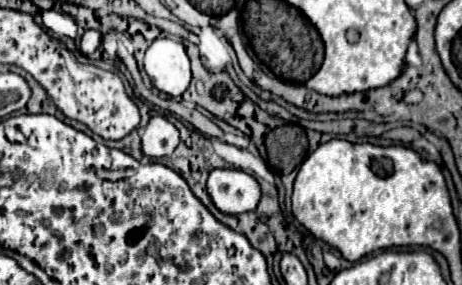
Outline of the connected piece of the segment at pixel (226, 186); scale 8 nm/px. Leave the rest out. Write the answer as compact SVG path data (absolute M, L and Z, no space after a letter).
M213 169L207 179L207 193L215 207L227 215L255 211L261 199L259 183L239 169Z

